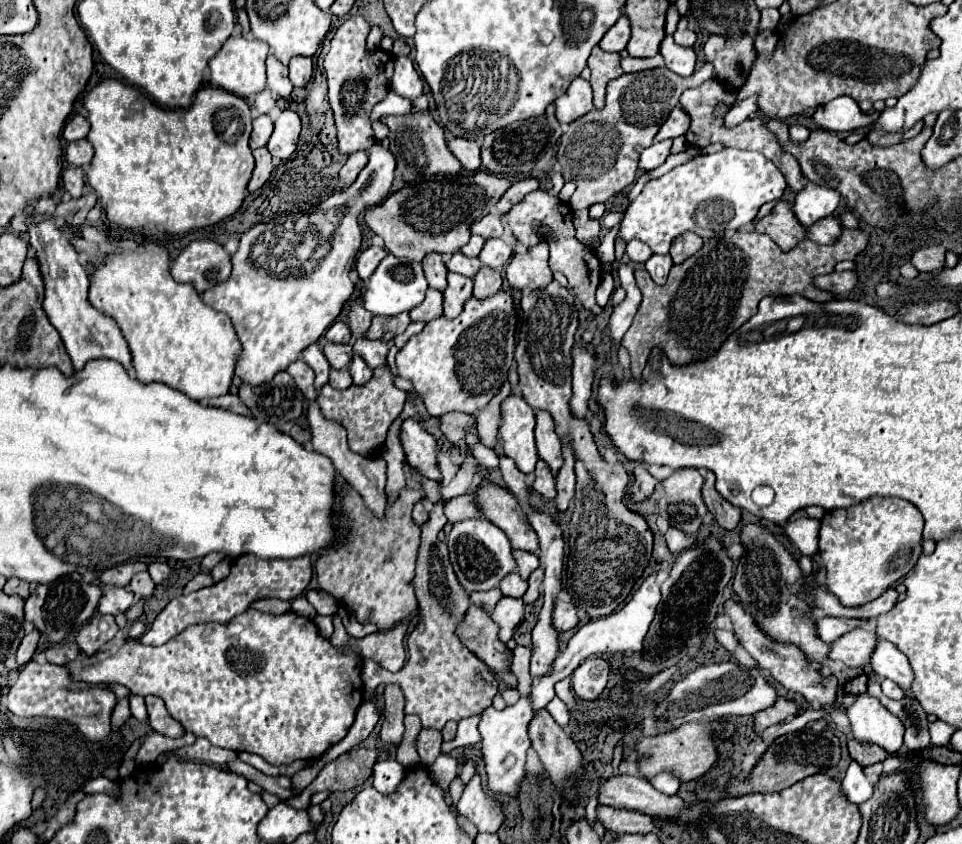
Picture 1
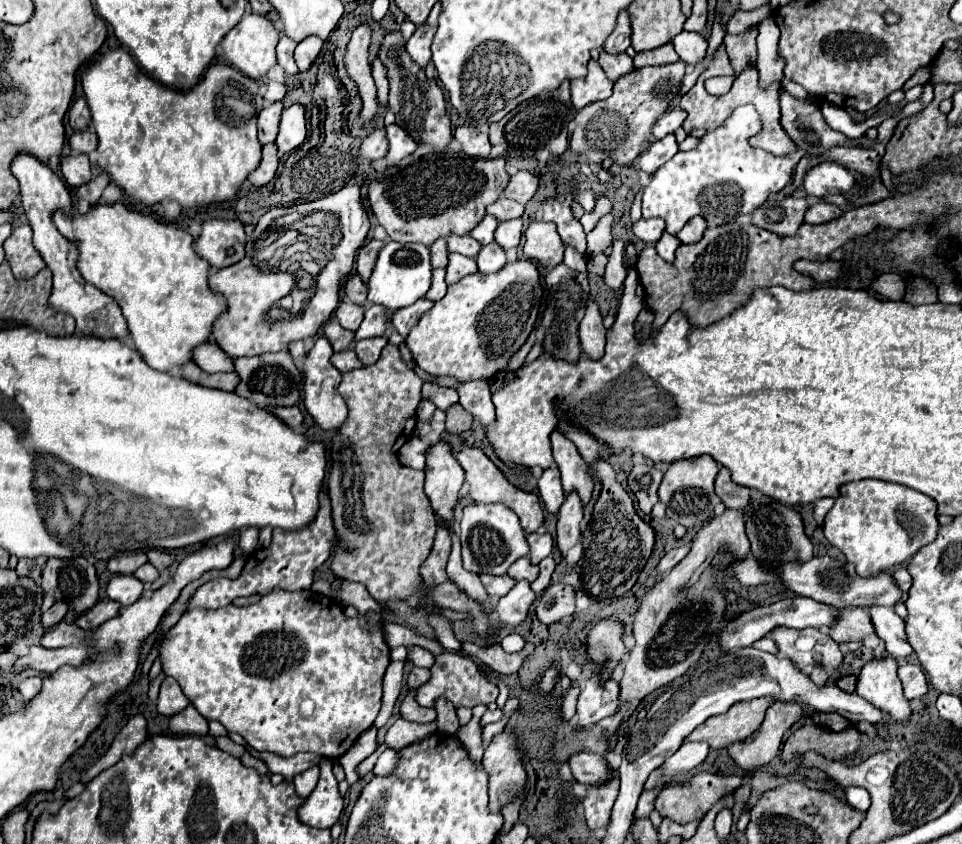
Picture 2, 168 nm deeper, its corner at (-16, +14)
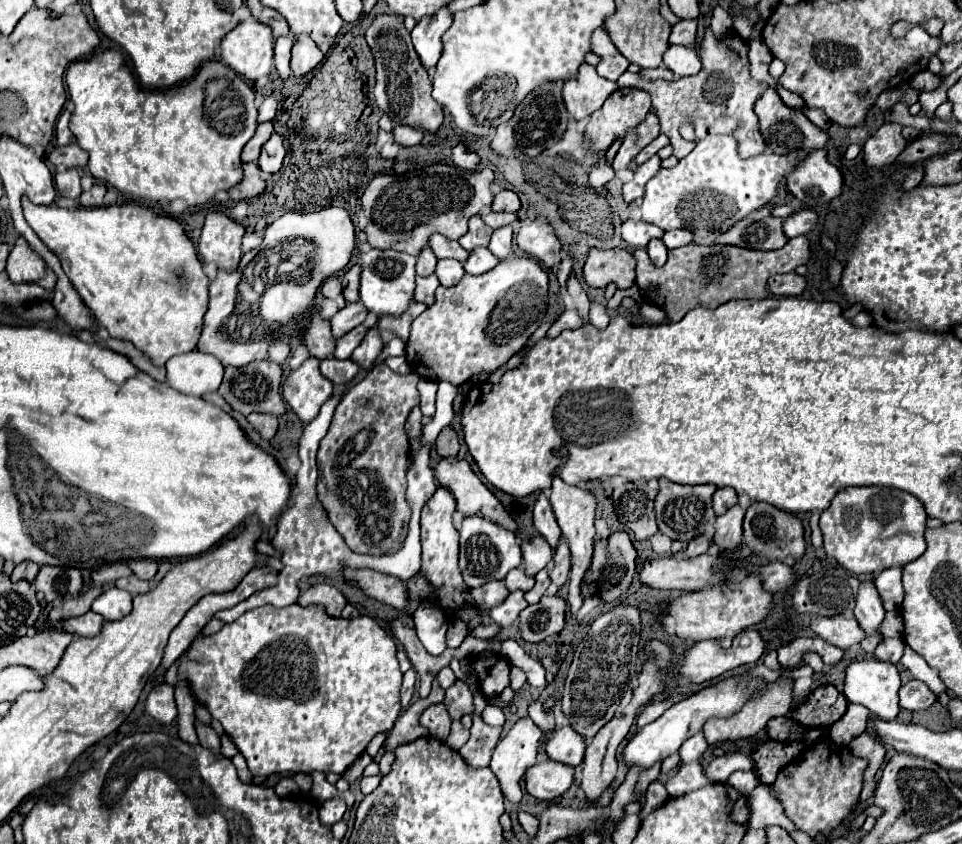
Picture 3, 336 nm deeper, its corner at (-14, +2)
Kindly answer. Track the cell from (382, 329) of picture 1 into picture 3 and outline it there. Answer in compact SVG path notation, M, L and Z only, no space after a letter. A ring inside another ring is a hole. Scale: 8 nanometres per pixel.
M358 326L354 330L350 330L348 334L340 336L336 340L336 348L334 348L334 358L350 358L352 350L362 342L362 336L366 334L366 326Z

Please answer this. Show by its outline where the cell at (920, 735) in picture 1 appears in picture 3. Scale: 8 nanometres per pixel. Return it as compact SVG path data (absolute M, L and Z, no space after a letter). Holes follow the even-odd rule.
M885 638L875 649L876 658L882 661L899 663L904 652L904 642L901 638Z

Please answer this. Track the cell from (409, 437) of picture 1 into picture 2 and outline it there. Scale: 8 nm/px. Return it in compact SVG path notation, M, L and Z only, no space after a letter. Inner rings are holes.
M446 440L428 446L426 452L426 486L424 492L430 498L434 514L452 524L452 508L460 498L460 488L464 482L464 470L452 454L452 446Z

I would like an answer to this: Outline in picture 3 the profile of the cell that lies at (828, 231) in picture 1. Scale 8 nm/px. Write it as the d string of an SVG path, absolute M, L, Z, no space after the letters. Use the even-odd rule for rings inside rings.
M802 208L784 220L784 232L788 238L796 238L802 234L808 234L816 226L816 222L818 222L816 212L810 208Z

